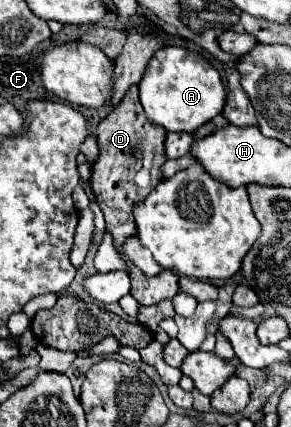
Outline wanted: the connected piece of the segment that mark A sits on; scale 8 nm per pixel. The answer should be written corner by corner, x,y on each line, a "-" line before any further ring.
162,47
150,59
148,69
138,85
140,103
150,119
166,131
194,133
200,125
222,113
226,91
218,71
202,55
184,47

